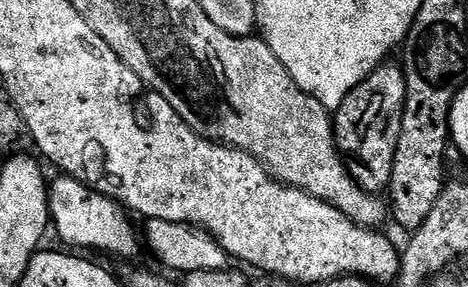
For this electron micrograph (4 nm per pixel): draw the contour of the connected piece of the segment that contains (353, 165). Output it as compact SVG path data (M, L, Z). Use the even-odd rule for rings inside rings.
M385 63L373 71L365 81L360 81L350 95L334 111L334 132L336 135L336 150L344 158L344 166L351 175L366 190L367 193L383 194L392 181L394 171L394 155L398 147L398 139L402 131L404 104L406 103L406 79L403 68L399 64Z

